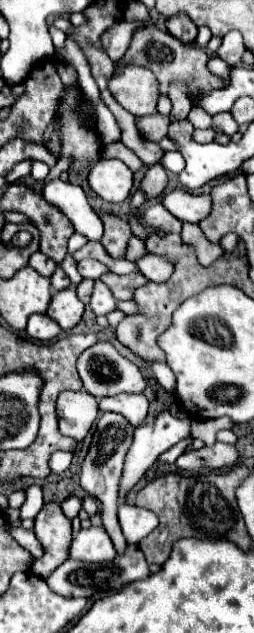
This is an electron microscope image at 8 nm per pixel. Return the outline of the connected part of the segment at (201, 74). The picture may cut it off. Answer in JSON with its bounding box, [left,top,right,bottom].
[124,23,224,95]

